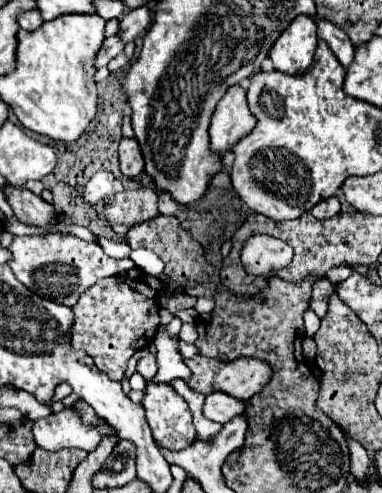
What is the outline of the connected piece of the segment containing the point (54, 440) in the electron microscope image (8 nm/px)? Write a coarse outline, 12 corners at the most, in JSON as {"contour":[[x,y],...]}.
{"contour":[[72,409],[34,421],[48,449],[94,451],[110,425],[90,429]]}

